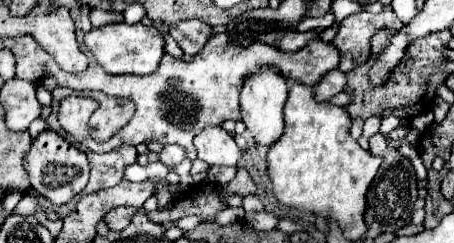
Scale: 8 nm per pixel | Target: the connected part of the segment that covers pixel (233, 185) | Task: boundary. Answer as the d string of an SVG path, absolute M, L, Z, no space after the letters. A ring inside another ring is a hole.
M240 166L240 168L242 168L242 172L236 172L236 178L230 184L226 184L224 188L220 188L220 196L224 196L224 194L240 194L240 196L254 194L256 186L254 186L248 170L244 166Z

